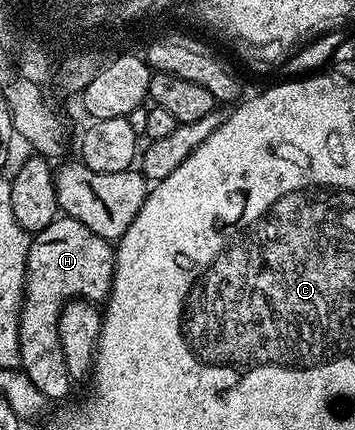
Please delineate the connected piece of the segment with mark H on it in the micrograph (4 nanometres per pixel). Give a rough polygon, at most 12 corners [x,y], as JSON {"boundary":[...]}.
{"boundary":[[82,221],[31,236],[19,370],[45,400],[68,376],[58,317],[108,298],[116,252]]}

